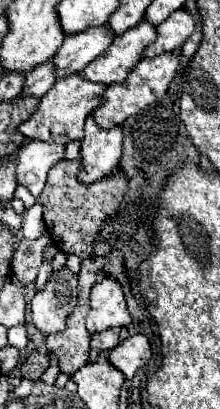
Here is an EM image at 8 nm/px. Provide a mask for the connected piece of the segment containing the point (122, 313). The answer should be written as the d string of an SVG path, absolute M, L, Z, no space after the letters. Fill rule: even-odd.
M104 278L90 292L90 312L86 318L86 328L90 334L122 328L132 322L130 312L126 310L126 298L122 286L114 278Z

